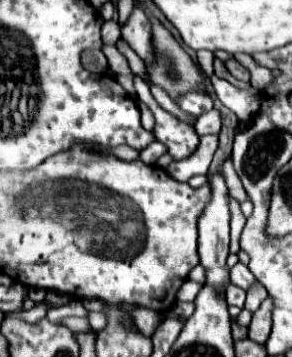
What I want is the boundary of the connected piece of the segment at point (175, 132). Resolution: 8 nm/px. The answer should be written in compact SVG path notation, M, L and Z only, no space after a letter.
M133 75L133 83L135 83L135 89L139 93L139 101L143 101L155 115L157 141L161 141L169 147L169 155L175 161L181 161L181 159L187 159L189 155L193 155L195 149L199 147L199 135L195 133L195 129L191 125L175 119L167 111L163 111L157 105L157 101L153 99L149 85L139 75Z

